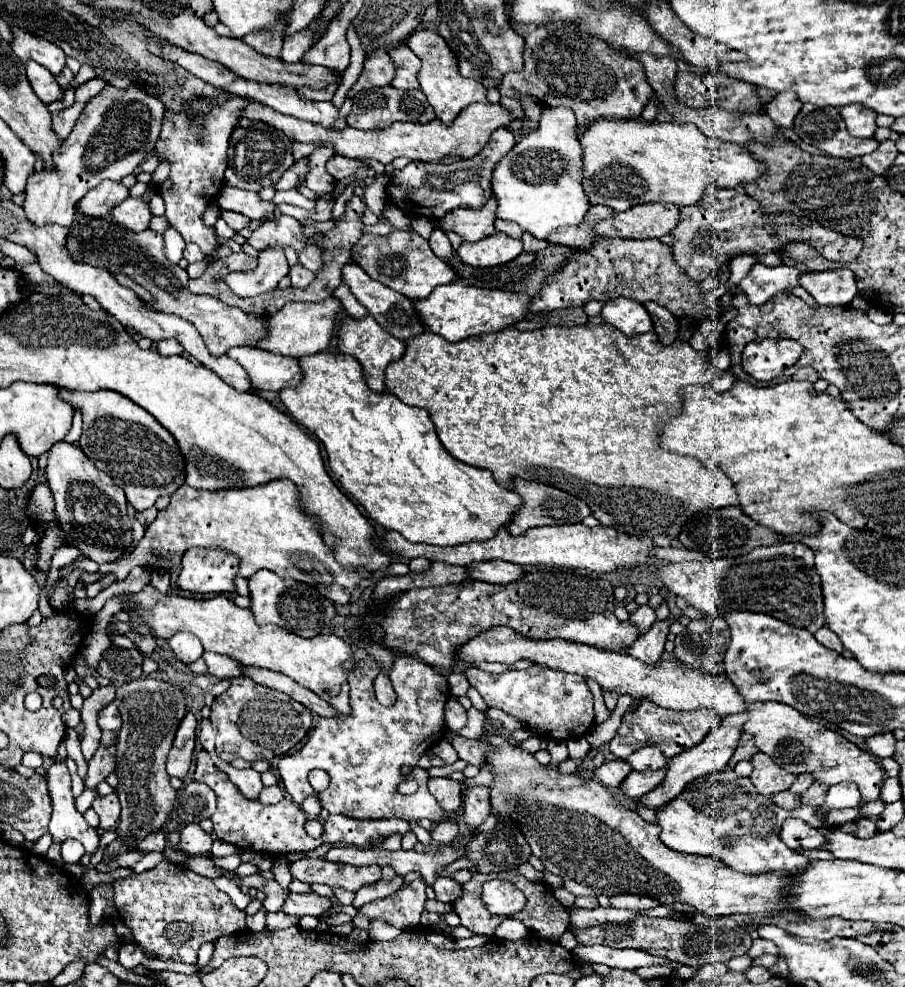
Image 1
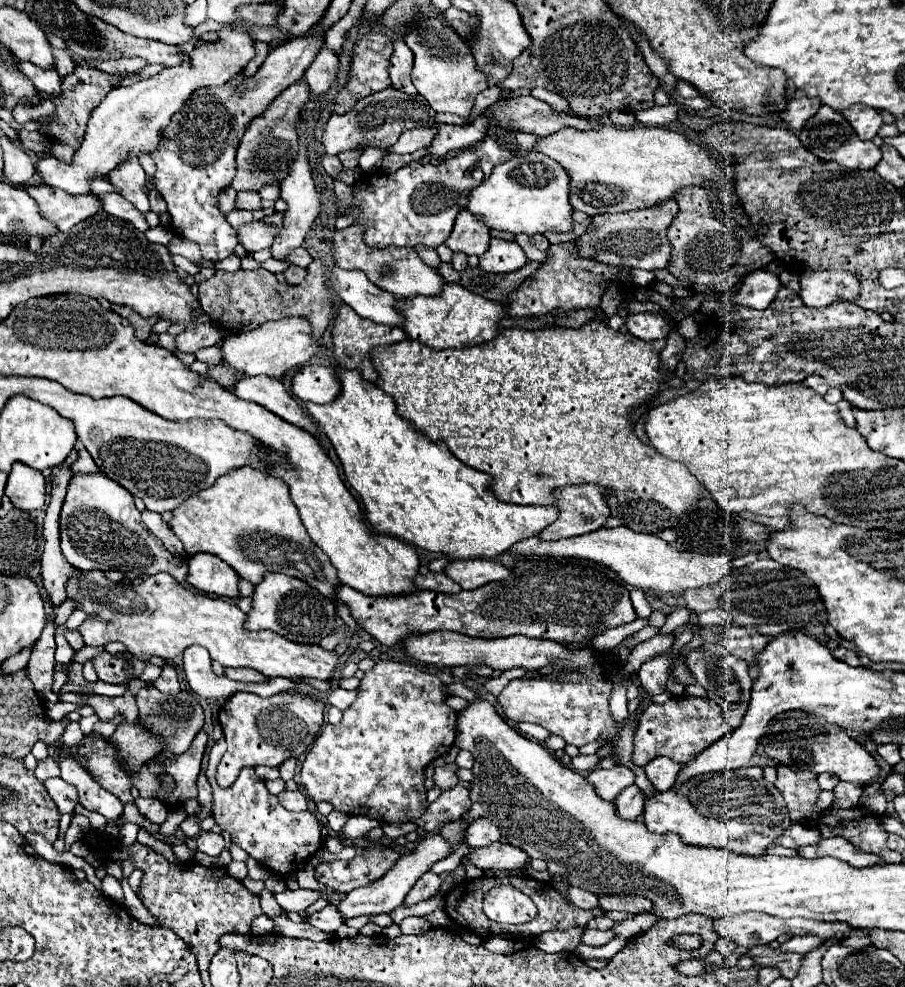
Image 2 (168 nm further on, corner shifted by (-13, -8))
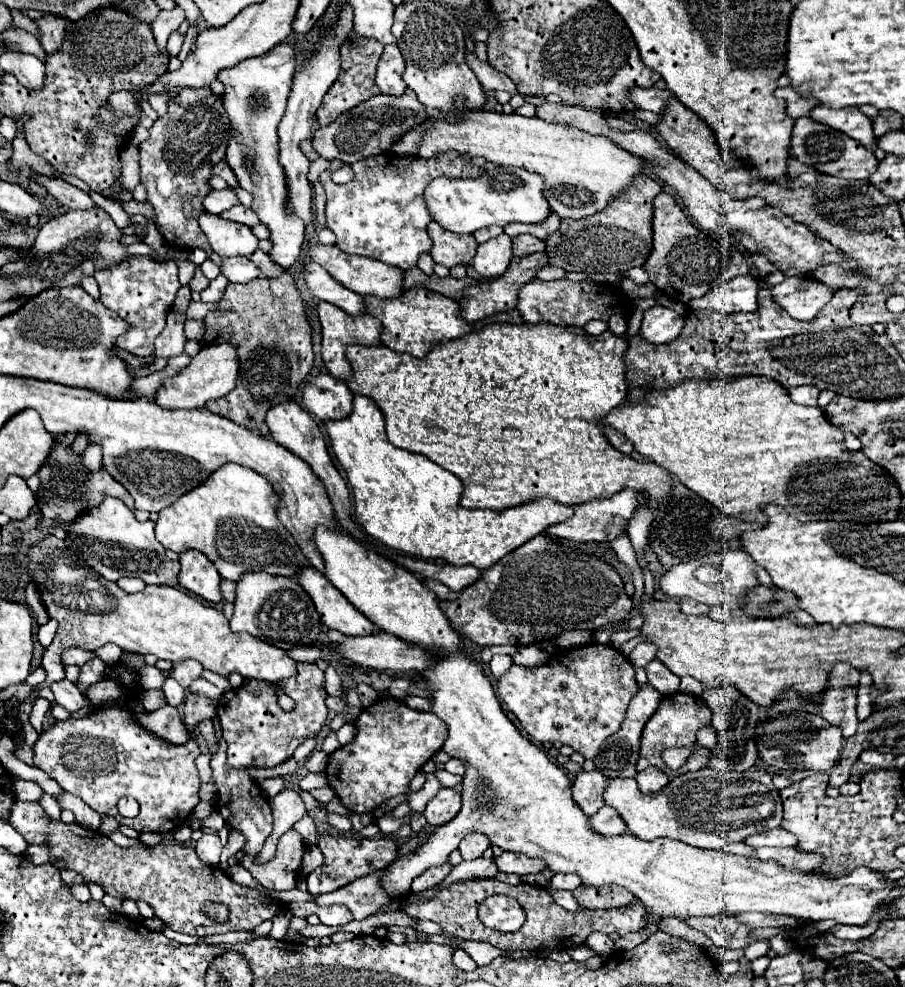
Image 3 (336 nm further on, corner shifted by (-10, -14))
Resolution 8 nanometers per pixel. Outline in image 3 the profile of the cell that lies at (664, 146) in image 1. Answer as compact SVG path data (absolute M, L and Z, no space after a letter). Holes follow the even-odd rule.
M463 110L459 114L463 114L463 122L459 122L459 124L449 124L443 118L439 118L433 124L431 132L421 142L421 150L419 150L421 156L431 158L439 152L457 150L459 154L469 154L471 158L483 156L489 162L495 162L501 166L519 166L529 172L537 172L545 178L547 200L551 204L551 210L555 214L559 214L561 218L585 218L585 216L601 212L615 198L619 198L621 194L627 192L627 188L631 186L635 176L647 172L647 168L651 166L649 162L639 160L639 156L625 152L613 140L609 140L605 136L593 136L593 134L581 132L581 130L577 130L573 126L565 126L565 124L549 124L537 116L525 118L519 114L497 114L497 112L483 112L483 110Z

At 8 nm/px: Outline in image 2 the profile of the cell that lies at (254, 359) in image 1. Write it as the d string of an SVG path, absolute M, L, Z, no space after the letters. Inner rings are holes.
M304 366L294 374L292 392L304 402L332 402L340 394L336 370L328 366Z

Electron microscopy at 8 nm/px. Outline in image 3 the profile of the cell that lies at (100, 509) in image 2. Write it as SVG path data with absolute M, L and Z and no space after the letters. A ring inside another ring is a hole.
M103 496L101 504L79 514L73 522L65 524L67 548L85 560L93 570L97 570L107 580L119 580L123 576L143 578L147 584L167 584L177 586L179 562L165 556L165 548L157 542L153 532L153 522L137 522L133 512L113 496Z

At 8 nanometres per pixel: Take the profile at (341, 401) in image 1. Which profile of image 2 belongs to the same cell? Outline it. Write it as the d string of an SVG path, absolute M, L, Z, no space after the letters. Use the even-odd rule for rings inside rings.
M336 370L342 394L330 404L306 404L308 414L324 428L342 466L348 484L358 492L366 518L380 534L396 536L428 552L440 552L450 558L496 558L512 544L538 536L558 518L556 506L518 506L500 502L490 490L488 474L462 464L444 442L432 442L418 434L412 424L396 414L394 400L374 382L366 382L356 370Z

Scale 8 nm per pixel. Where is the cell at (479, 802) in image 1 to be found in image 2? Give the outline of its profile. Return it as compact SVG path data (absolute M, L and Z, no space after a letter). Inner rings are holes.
M480 818L478 822L472 822L466 828L466 844L472 848L482 848L500 838L500 830L486 818Z

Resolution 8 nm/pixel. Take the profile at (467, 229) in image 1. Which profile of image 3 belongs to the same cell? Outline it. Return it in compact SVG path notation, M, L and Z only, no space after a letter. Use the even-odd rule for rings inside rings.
M437 222L429 224L429 236L433 240L433 250L431 250L433 260L447 268L459 264L467 266L473 260L479 246L473 234L455 234L439 228Z

